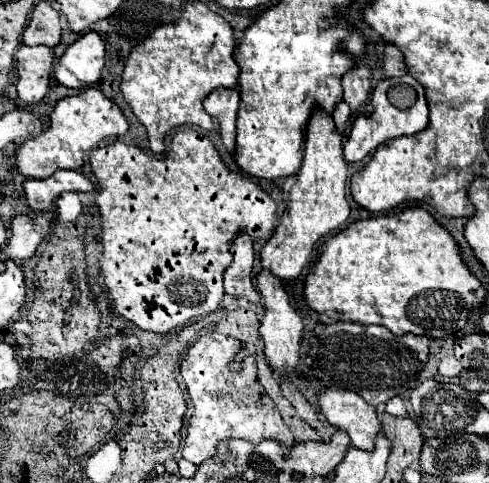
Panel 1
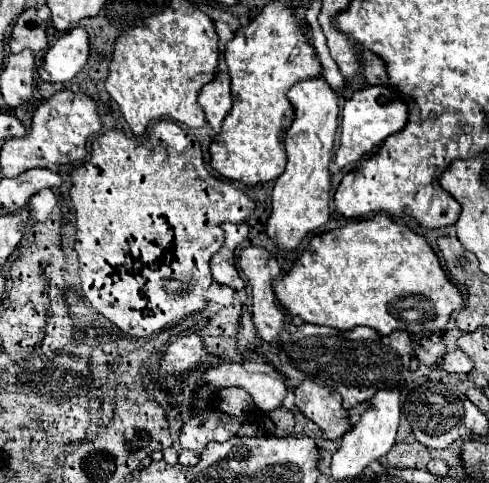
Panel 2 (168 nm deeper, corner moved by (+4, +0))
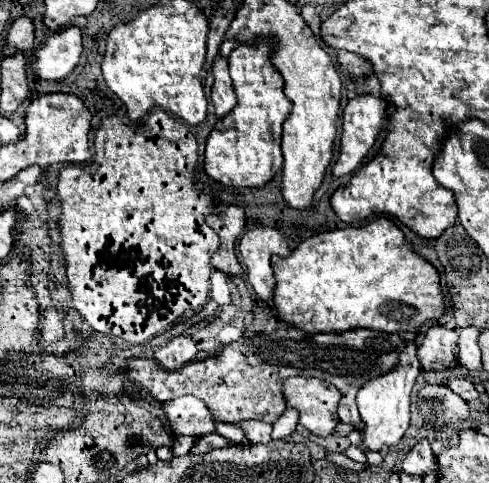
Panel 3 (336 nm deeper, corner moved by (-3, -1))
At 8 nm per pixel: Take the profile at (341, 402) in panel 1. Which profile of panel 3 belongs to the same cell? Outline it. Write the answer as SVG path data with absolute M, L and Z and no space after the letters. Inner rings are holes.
M293 376L283 382L285 404L299 412L299 422L311 434L329 436L339 424L337 404L341 400L339 390L319 378Z

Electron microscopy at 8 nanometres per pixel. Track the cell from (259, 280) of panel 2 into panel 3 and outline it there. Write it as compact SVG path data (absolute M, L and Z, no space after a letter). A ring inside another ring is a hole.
M253 228L239 240L239 252L247 266L247 276L259 298L269 300L273 296L275 278L271 268L271 256L287 256L289 244L283 232L277 228Z

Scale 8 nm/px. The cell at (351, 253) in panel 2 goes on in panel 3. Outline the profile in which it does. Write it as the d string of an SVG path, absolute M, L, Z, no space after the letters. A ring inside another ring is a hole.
M385 216L375 218L367 226L347 226L315 234L303 240L287 258L273 256L271 264L275 272L273 302L277 318L309 334L345 332L353 328L371 328L389 334L417 332L423 322L437 320L445 314L437 270L409 250L401 230Z

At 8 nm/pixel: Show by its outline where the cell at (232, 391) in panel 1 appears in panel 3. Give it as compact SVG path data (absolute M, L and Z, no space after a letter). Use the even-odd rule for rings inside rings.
M177 336L167 346L155 350L155 360L169 370L177 370L189 364L197 354L197 348L189 336Z

